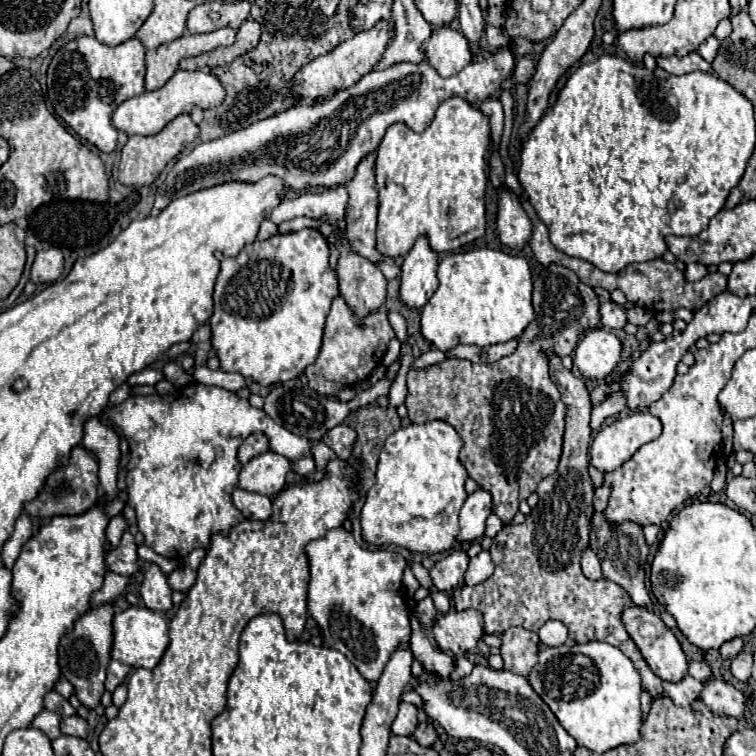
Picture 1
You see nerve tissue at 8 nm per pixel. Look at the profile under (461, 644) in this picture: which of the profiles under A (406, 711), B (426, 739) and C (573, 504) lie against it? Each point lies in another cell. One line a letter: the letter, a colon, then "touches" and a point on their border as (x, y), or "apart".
A: apart
B: apart
C: touches (483, 620)

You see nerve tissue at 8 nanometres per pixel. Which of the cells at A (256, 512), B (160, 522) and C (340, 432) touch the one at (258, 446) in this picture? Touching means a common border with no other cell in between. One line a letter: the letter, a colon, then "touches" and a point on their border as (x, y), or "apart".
A: apart
B: touches (246, 438)
C: apart

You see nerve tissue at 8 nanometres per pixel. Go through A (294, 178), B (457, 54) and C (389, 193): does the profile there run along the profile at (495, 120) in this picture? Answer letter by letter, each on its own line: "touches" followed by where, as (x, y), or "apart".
A: touches (486, 98)
B: apart
C: touches (488, 125)

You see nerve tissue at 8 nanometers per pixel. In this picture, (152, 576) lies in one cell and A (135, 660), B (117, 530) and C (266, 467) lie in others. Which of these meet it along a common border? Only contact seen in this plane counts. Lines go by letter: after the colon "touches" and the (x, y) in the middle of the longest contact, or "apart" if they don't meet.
A: touches (153, 609)
B: apart
C: apart

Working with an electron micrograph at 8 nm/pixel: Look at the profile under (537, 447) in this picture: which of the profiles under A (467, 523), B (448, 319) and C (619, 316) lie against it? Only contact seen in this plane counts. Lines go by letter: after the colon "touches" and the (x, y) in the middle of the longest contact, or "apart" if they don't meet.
A: touches (490, 495)
B: touches (532, 307)
C: touches (599, 313)

